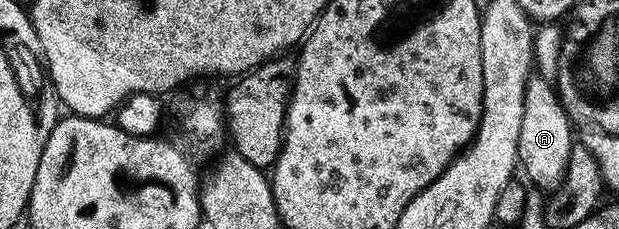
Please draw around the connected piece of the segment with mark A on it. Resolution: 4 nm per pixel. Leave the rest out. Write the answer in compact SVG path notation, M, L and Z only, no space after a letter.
M539 75L529 77L528 97L522 111L522 131L518 131L518 165L522 173L524 169L523 176L540 189L555 190L564 177L573 144L574 125L564 110L557 88Z

